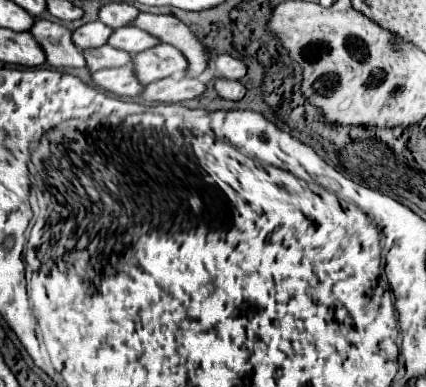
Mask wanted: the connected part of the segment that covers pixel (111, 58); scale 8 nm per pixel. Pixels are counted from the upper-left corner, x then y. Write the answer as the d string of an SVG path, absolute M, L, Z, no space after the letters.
M109 45L85 49L83 55L85 55L85 65L87 65L89 71L99 71L99 69L105 69L105 67L121 67L121 65L129 65L133 69L131 55L127 55L125 51L113 49Z

